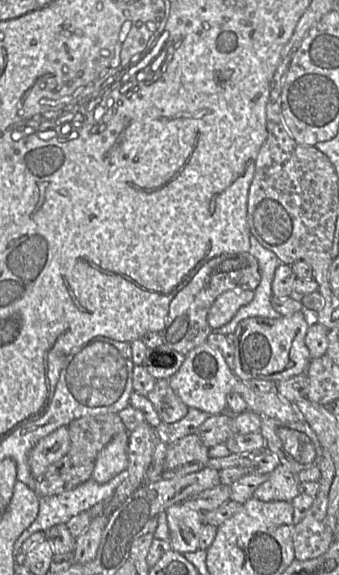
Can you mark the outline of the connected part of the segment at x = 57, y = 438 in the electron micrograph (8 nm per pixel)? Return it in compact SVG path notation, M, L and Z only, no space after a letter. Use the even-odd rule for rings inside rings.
M61 426L52 433L40 439L32 448L28 462L34 478L44 477L47 468L68 454L70 446L69 430Z

